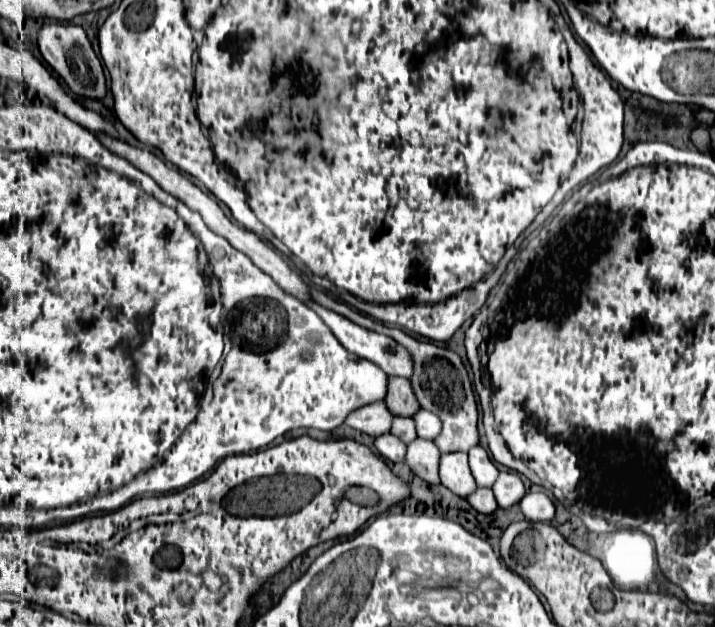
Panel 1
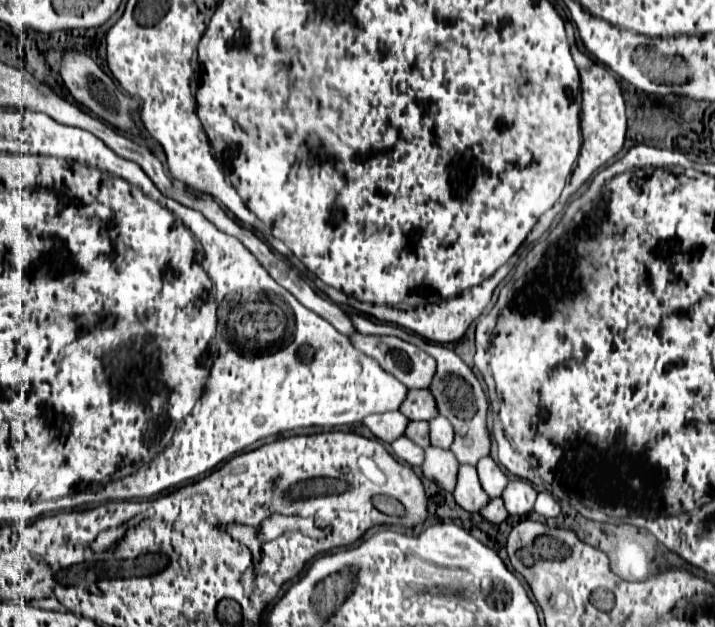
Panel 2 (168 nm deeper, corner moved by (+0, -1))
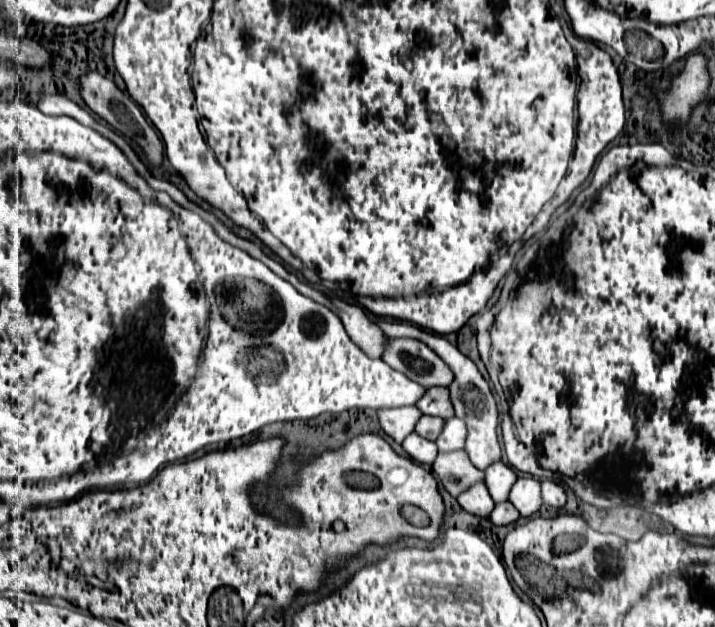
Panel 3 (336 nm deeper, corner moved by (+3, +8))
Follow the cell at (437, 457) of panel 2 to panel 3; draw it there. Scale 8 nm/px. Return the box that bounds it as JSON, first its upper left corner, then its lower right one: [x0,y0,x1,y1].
[433,450,485,498]

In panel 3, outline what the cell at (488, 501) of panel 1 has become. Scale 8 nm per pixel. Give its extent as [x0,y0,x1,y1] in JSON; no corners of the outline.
[489,502,521,526]

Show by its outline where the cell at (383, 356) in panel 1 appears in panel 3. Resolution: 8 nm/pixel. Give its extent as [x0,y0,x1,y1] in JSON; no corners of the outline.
[383,338,453,388]

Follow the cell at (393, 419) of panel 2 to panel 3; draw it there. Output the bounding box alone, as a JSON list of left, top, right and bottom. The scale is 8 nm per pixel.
[379,406,423,444]

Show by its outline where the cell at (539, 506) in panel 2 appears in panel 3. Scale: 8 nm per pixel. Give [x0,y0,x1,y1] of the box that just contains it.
[541,480,567,508]

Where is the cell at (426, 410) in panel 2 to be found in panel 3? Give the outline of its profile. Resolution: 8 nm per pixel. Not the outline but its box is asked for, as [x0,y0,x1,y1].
[417,388,453,418]

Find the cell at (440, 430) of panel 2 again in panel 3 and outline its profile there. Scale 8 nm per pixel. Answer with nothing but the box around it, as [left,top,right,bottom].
[437,416,465,452]

